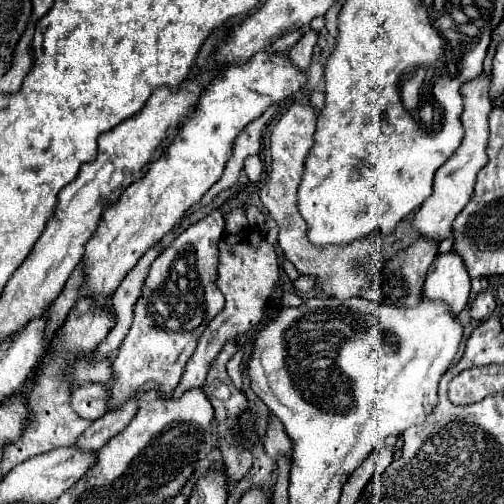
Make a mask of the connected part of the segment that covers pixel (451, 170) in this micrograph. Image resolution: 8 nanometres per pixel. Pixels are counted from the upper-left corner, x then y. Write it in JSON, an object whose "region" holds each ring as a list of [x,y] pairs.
{"region":[[[480,74],[476,80],[462,86],[464,96],[464,112],[462,112],[462,126],[464,126],[464,138],[458,150],[450,156],[450,160],[436,172],[434,178],[434,192],[426,200],[426,204],[420,206],[420,210],[414,216],[414,226],[420,234],[428,234],[432,238],[444,240],[452,232],[454,218],[462,212],[466,202],[472,196],[476,174],[486,164],[486,144],[488,144],[488,112],[492,110],[490,98],[488,98],[488,84],[490,76]]]}

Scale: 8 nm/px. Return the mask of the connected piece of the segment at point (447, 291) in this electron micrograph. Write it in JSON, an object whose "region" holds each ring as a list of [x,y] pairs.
{"region":[[[454,252],[436,256],[426,274],[422,298],[446,302],[452,316],[458,316],[468,306],[470,276]]]}

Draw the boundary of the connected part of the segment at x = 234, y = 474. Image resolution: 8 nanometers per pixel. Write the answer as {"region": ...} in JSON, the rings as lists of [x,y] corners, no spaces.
{"region":[[[222,448],[224,454],[224,464],[226,464],[226,482],[228,482],[228,490],[232,486],[236,486],[252,468],[252,454],[238,450],[238,448]]]}

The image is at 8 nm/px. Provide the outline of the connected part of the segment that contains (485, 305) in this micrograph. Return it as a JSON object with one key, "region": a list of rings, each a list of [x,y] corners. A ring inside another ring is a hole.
{"region":[[[482,292],[472,302],[470,314],[472,314],[474,320],[486,320],[486,318],[490,318],[496,312],[496,308],[498,308],[498,304],[496,304],[494,294],[492,292]]]}

